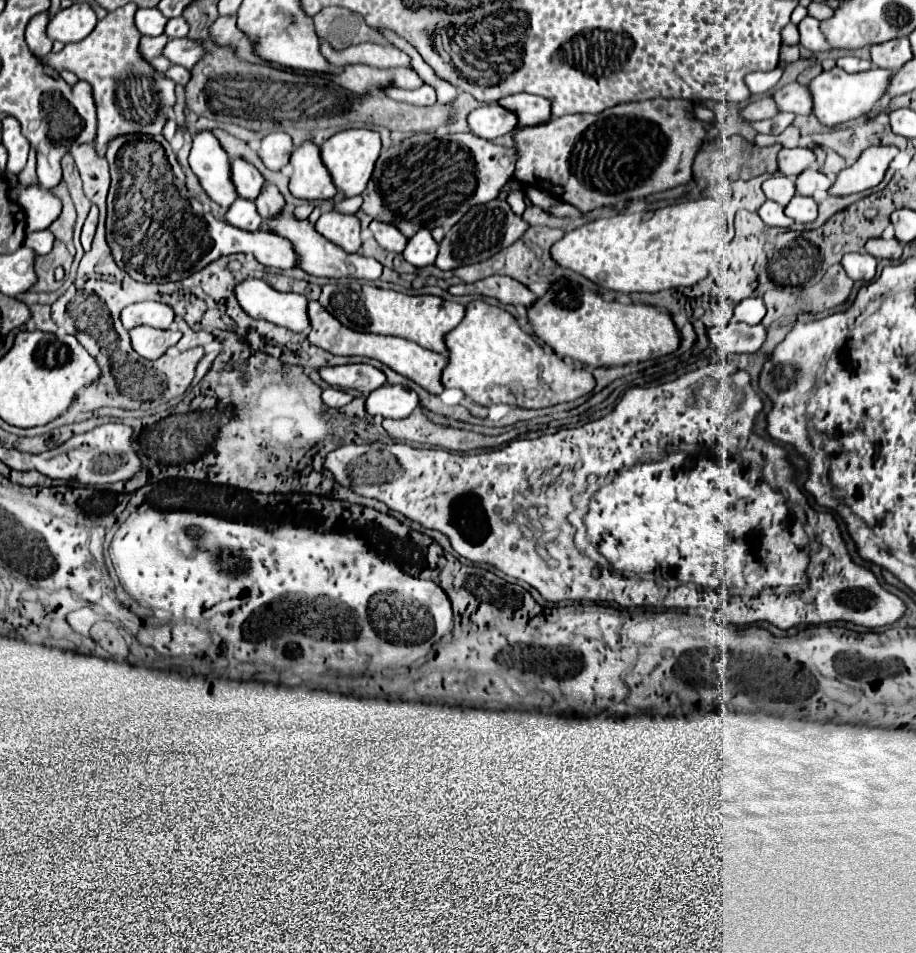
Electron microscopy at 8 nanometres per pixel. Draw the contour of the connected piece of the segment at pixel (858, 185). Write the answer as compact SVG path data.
M896 146L866 148L850 168L844 168L838 174L834 186L828 192L834 196L848 196L878 186L888 170L888 164L894 160L896 154Z

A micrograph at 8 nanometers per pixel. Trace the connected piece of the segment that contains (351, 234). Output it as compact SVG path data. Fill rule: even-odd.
M336 210L324 212L316 222L316 230L346 252L354 254L360 248L360 222L352 214L340 214Z

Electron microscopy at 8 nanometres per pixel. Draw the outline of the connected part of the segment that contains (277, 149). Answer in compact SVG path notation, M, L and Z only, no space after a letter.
M274 132L262 140L258 156L268 170L282 170L288 164L292 152L294 152L292 138L284 132Z

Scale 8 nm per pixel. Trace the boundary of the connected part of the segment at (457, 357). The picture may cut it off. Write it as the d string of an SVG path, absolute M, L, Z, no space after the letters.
M482 300L466 306L464 320L444 340L448 346L448 366L442 372L442 384L462 390L480 406L512 404L528 410L546 408L576 400L596 386L594 376L586 368L574 368L554 352L544 350L518 326L518 320L510 312Z

